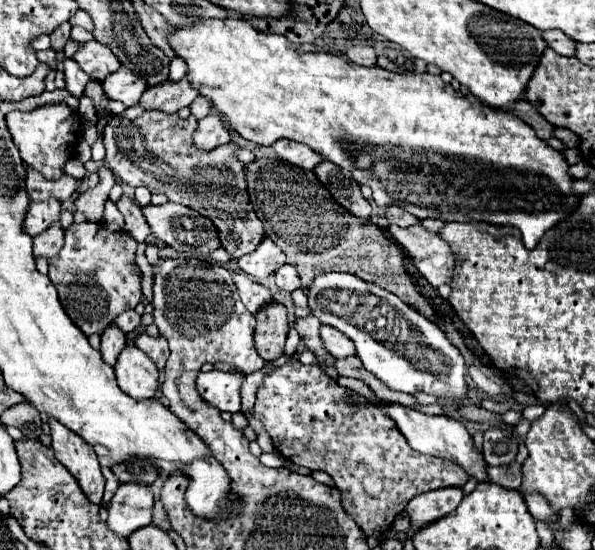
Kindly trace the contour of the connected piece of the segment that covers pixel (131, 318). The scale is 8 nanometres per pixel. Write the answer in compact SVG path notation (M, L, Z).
M128 310L128 312L120 314L120 316L114 320L114 324L116 324L124 334L130 334L132 330L138 328L138 314L136 314L134 310Z

